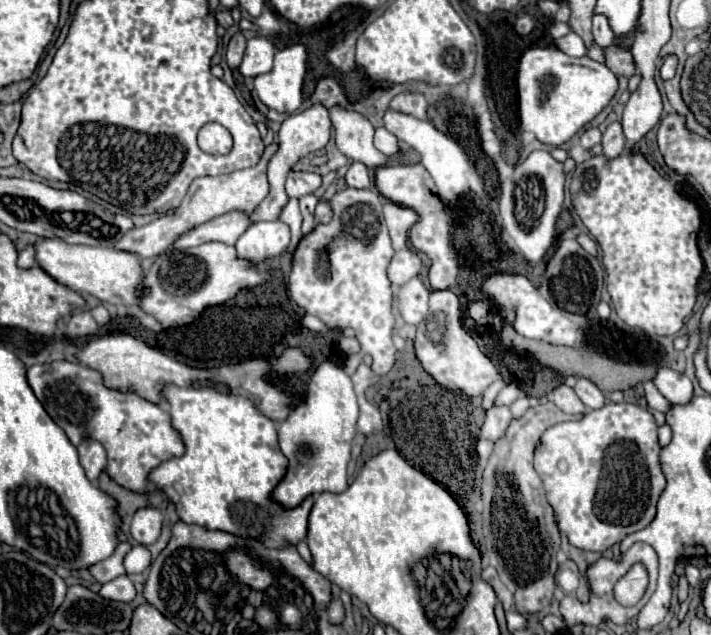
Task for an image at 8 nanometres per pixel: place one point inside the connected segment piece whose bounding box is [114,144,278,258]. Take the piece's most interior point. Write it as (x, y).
(209, 197)

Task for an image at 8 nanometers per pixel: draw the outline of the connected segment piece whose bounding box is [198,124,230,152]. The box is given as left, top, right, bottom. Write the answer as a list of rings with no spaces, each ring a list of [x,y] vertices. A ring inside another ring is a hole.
[[[206,124],[200,128],[198,132],[198,142],[200,148],[206,152],[206,140],[230,140],[230,132],[226,128],[222,128],[220,124]]]

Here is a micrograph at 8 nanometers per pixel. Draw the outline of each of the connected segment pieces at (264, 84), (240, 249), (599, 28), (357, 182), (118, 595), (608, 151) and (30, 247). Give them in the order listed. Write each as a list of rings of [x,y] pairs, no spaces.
[[[292,44],[274,56],[274,68],[254,78],[258,98],[276,112],[292,114],[303,103],[303,82],[306,74],[306,48]]]
[[[256,222],[252,224],[236,242],[236,252],[242,258],[258,264],[260,270],[266,270],[272,260],[286,250],[290,244],[290,230],[284,222]]]
[[[594,14],[594,26],[592,26],[592,34],[594,34],[594,40],[598,46],[610,46],[614,42],[614,32],[608,24],[608,18],[604,14]]]
[[[352,162],[346,172],[346,184],[352,188],[370,188],[368,168],[362,162]]]
[[[118,576],[116,580],[108,582],[102,586],[100,594],[108,600],[116,600],[116,602],[132,602],[134,596],[136,596],[136,590],[134,590],[134,584],[128,576]]]
[[[616,120],[612,124],[608,124],[604,136],[602,136],[602,146],[604,146],[604,156],[606,158],[614,158],[620,156],[624,152],[624,132],[622,132],[622,124]]]
[[[26,244],[24,250],[18,256],[18,266],[20,268],[30,268],[34,264],[36,264],[36,248],[34,248],[34,244]]]

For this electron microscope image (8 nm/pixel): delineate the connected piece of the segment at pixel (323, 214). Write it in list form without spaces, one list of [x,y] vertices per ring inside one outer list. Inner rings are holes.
[[[320,198],[318,206],[316,206],[316,212],[314,212],[314,222],[316,224],[328,224],[332,220],[332,216],[334,216],[334,212],[332,212],[330,202],[324,200],[324,198]]]

